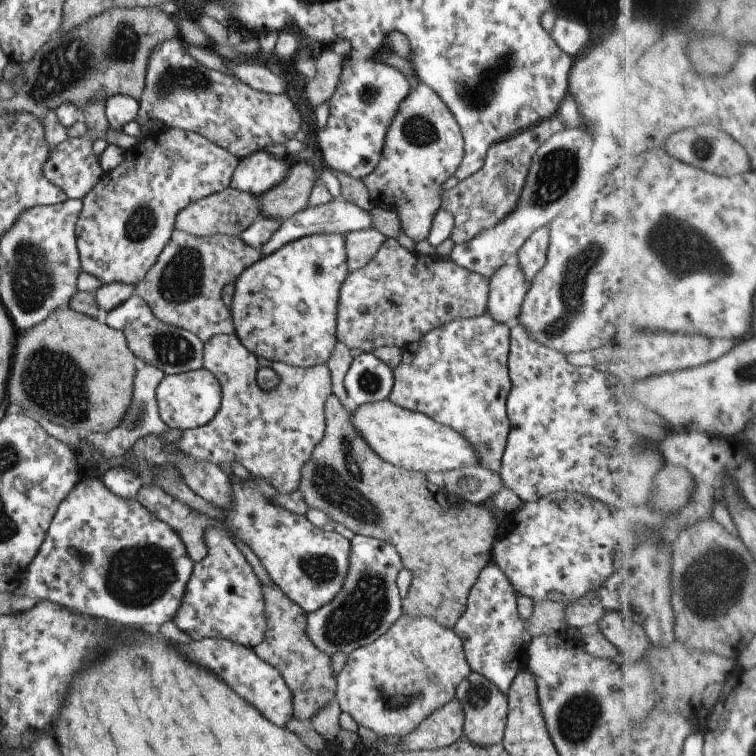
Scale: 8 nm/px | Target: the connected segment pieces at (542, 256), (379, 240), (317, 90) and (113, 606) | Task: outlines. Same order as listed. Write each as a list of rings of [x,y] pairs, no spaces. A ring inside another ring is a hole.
[[[549,227],[537,228],[520,247],[517,252],[517,262],[522,270],[525,283],[530,286],[533,278],[547,263],[547,250],[549,247]]]
[[[374,228],[352,231],[345,238],[349,272],[354,272],[356,269],[366,266],[366,263],[374,258],[377,250],[386,239]]]
[[[324,47],[316,60],[317,73],[312,84],[306,86],[306,96],[310,106],[320,106],[330,100],[338,84],[345,56],[335,54],[331,47]]]
[[[85,477],[56,509],[40,550],[25,570],[18,594],[56,602],[84,616],[106,618],[120,626],[160,626],[175,617],[194,565],[180,535],[141,505],[137,497],[119,497],[101,478]]]

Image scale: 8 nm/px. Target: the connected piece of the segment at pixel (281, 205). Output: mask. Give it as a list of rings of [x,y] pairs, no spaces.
[[[306,160],[298,162],[289,170],[289,176],[284,182],[258,196],[261,200],[260,217],[272,217],[283,221],[306,208],[317,181],[316,176],[314,168]]]

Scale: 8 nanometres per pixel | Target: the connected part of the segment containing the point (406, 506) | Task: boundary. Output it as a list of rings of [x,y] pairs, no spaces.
[[[332,393],[325,402],[325,435],[323,436],[322,442],[318,443],[318,446],[314,449],[313,456],[311,459],[302,466],[301,470],[301,484],[299,488],[304,497],[306,504],[309,508],[319,508],[324,510],[326,514],[329,514],[330,519],[334,519],[333,522],[344,524],[347,528],[352,530],[355,535],[364,535],[367,537],[378,538],[384,542],[390,543],[395,546],[395,549],[400,555],[404,568],[407,568],[412,572],[411,585],[409,587],[408,595],[406,598],[401,599],[401,611],[408,618],[414,617],[428,617],[433,618],[437,623],[442,626],[454,628],[457,620],[464,614],[465,608],[467,607],[467,598],[472,586],[476,584],[477,578],[481,573],[481,570],[488,564],[491,558],[491,550],[493,542],[497,537],[498,524],[493,518],[493,514],[484,505],[470,504],[468,508],[458,508],[458,506],[450,506],[448,510],[444,510],[442,506],[434,499],[435,489],[431,487],[430,483],[426,480],[426,475],[421,472],[409,471],[385,460],[382,460],[366,442],[365,438],[351,425],[351,406],[344,407],[340,403],[340,400],[334,393]]]

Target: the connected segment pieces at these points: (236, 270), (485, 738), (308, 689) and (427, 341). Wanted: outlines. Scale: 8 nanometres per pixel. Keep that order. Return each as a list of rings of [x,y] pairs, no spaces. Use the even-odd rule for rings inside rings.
[[[176,229],[170,237],[168,244],[162,249],[154,266],[146,273],[146,276],[135,286],[138,293],[151,308],[154,316],[167,325],[186,329],[194,333],[203,342],[221,334],[235,332],[231,310],[222,298],[222,289],[226,285],[235,284],[235,280],[242,271],[252,266],[263,256],[260,247],[248,246],[240,236],[212,235],[199,237]]]
[[[476,671],[460,682],[455,692],[465,712],[464,736],[473,743],[492,749],[499,747],[503,739],[507,721],[507,694],[503,693],[493,682]]]
[[[263,586],[267,629],[260,644],[252,649],[258,658],[273,666],[290,689],[293,717],[308,722],[329,702],[336,700],[337,674],[331,665],[331,656],[319,649],[307,633],[307,612],[281,591],[280,587]]]
[[[487,312],[473,319],[457,319],[426,333],[418,343],[402,348],[401,363],[393,370],[393,387],[389,399],[413,411],[427,414],[436,422],[457,430],[474,447],[479,464],[500,474],[502,457],[510,432],[507,417],[507,396],[511,389],[509,377],[509,344],[512,327],[496,322]]]

